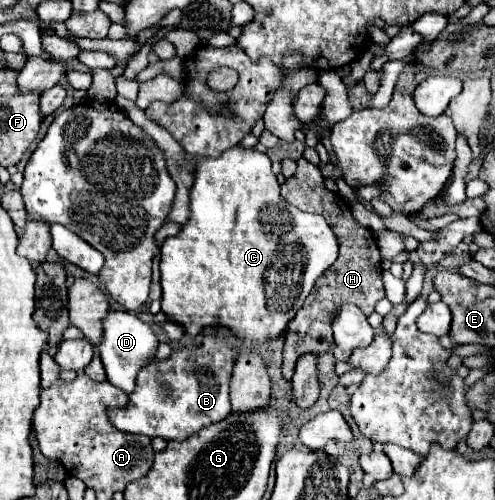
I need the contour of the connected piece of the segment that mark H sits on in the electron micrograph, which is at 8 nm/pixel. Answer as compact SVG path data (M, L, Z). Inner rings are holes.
M298 160L296 174L282 184L282 196L286 202L294 204L300 210L322 214L330 224L330 228L334 230L340 246L338 260L328 268L328 272L324 272L322 278L318 278L304 306L296 312L294 320L286 328L288 332L286 332L286 344L284 344L282 374L286 380L290 380L294 374L294 364L302 354L328 352L328 346L332 342L332 318L336 316L338 308L342 304L356 304L366 316L370 316L374 312L376 302L384 298L384 286L382 286L380 250L374 240L374 234L368 228L362 228L354 220L350 206L346 206L340 196L336 196L324 186L324 176L318 166L310 164L308 160Z

